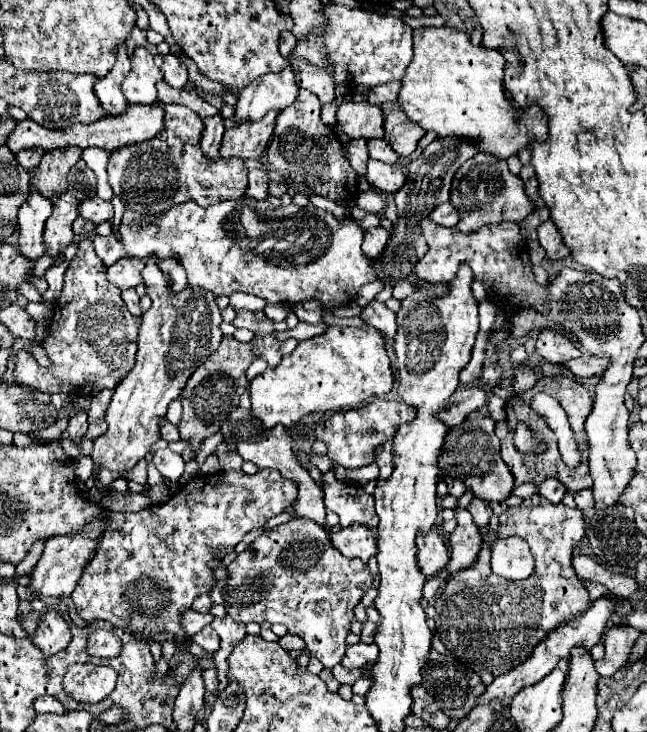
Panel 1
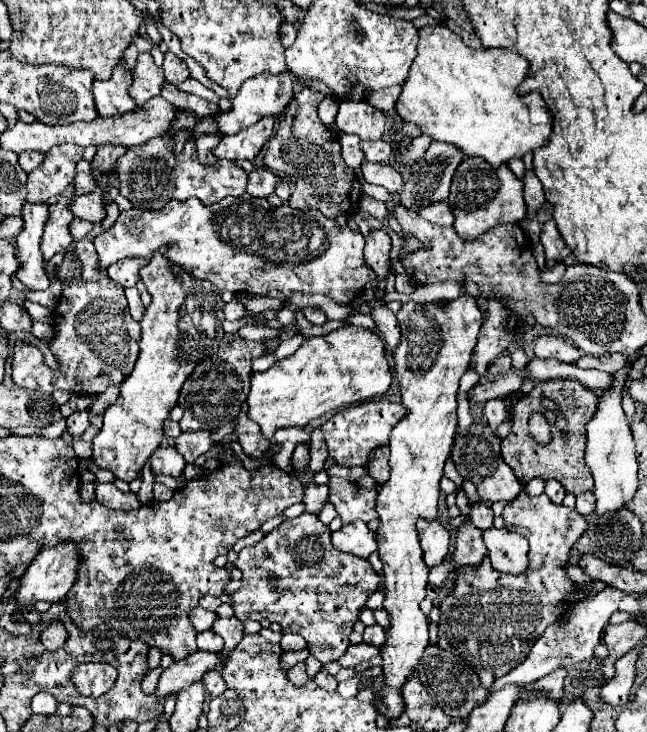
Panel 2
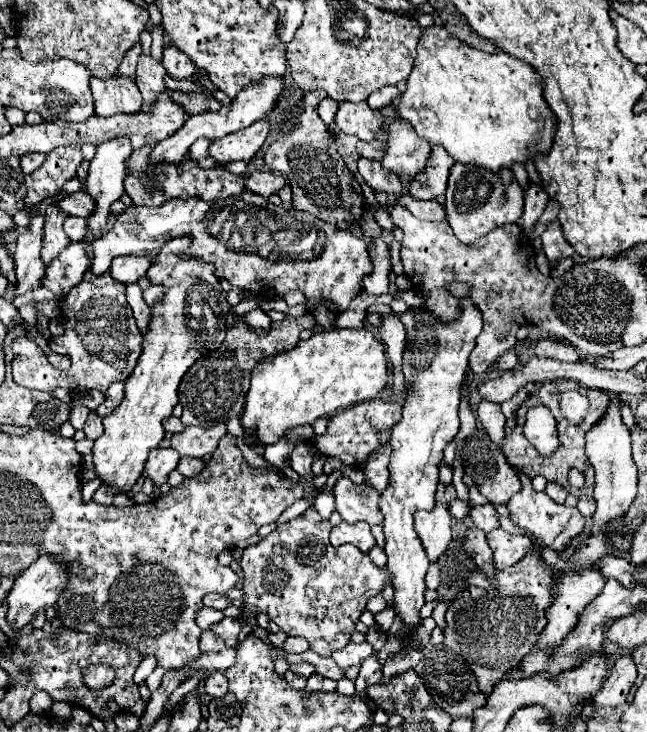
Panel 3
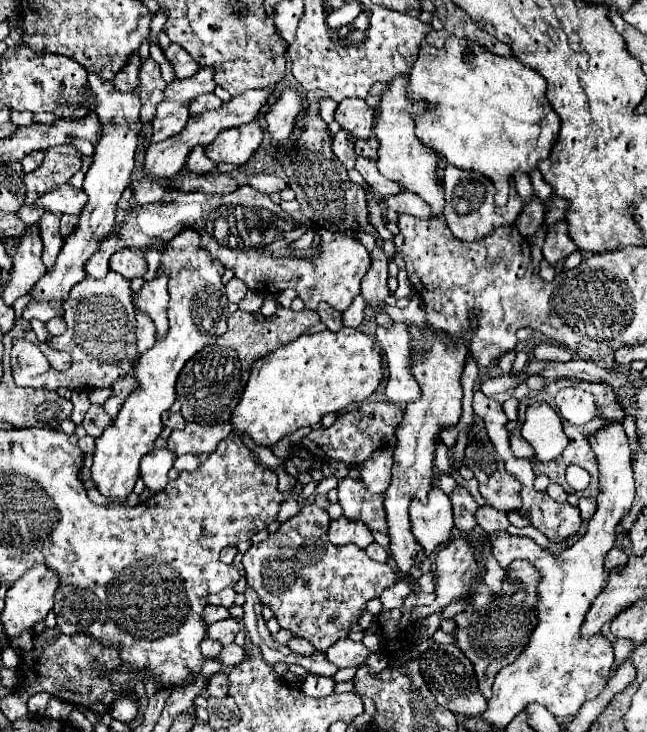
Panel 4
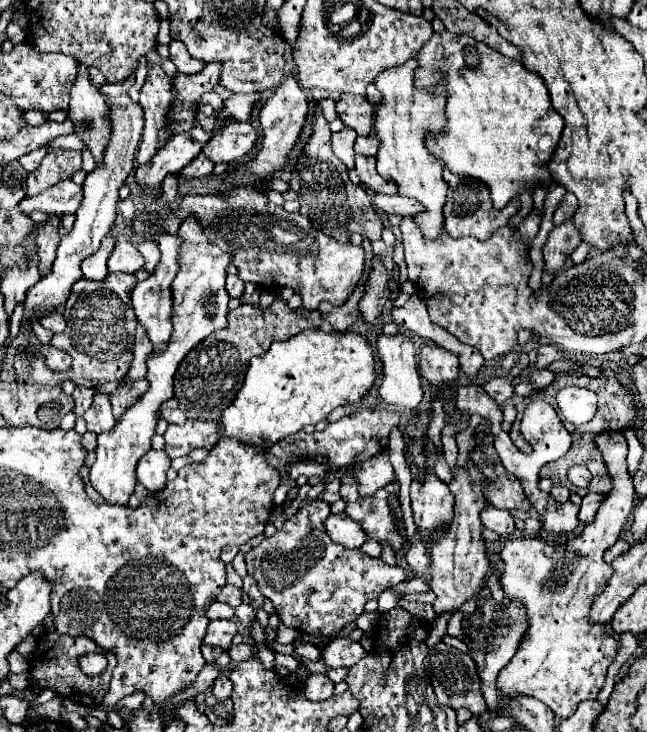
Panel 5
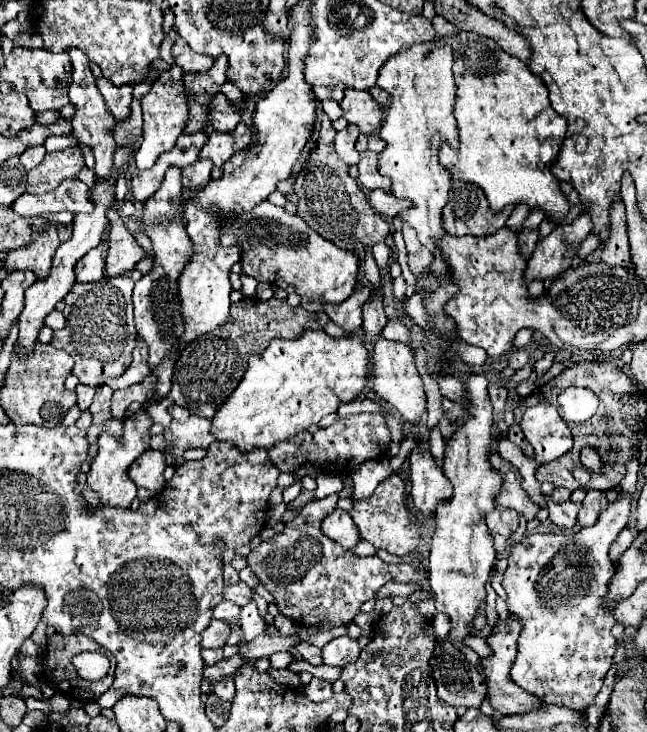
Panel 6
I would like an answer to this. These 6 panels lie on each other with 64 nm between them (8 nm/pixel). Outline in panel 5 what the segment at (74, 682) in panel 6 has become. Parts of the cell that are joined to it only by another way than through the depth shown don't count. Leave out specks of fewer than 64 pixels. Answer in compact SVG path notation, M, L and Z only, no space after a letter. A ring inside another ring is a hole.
M52 630L52 632L44 632L38 638L36 650L28 658L28 666L30 666L28 668L30 676L36 684L46 684L46 688L54 690L62 698L78 700L80 704L84 704L88 708L98 708L104 700L104 694L108 692L110 676L112 676L112 670L116 666L116 656L108 650L102 650L88 636L68 636L68 634L58 634L56 630ZM90 652L102 652L108 660L108 668L98 676L86 676L78 666L78 658L84 656L84 654L90 654Z

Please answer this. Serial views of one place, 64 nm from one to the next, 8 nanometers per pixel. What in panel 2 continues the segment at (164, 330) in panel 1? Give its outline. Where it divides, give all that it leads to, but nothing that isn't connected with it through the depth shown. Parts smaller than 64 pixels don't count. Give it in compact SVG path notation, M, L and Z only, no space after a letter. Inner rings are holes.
M156 252L140 270L148 294L152 296L152 304L140 322L140 354L132 374L120 384L118 400L106 408L102 430L92 440L94 464L114 472L114 476L124 482L132 482L158 448L164 438L162 422L168 418L172 406L176 406L184 380L192 374L196 364L210 356L210 344L216 344L224 336L222 292L212 288L206 280L192 280L180 266L176 266L178 276L174 276L168 264L170 260L164 252Z

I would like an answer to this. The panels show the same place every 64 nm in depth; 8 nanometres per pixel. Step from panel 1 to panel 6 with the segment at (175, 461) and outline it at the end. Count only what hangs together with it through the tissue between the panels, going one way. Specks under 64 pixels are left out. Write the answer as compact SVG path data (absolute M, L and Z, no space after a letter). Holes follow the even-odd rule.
M158 450L144 452L132 466L130 466L130 478L136 486L158 492L164 488L164 470L166 470L166 456Z

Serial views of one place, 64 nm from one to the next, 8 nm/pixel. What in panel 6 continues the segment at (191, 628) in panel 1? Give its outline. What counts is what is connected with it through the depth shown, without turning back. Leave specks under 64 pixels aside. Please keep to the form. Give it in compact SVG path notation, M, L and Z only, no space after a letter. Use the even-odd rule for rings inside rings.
M222 600L222 602L218 604L218 608L212 610L212 616L214 616L214 618L224 618L226 622L236 620L238 614L240 614L240 608L238 608L236 604L232 604L232 602L226 602L226 600Z

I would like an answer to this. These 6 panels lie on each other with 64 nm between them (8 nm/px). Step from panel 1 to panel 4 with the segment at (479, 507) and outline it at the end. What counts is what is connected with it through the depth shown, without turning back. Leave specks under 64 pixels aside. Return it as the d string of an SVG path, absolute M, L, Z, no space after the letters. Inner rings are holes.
M488 504L480 506L476 510L476 522L478 522L478 526L484 528L486 534L492 534L496 530L508 530L508 526L510 526L510 522L506 518L506 512L496 510L496 508L488 506Z

